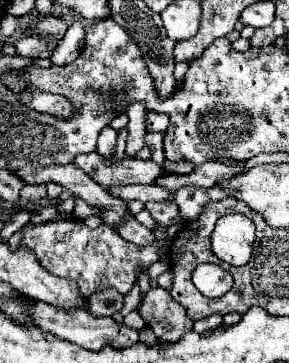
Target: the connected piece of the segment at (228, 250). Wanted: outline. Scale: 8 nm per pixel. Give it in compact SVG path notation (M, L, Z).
M242 214L224 215L216 221L212 233L212 253L234 267L246 265L256 241L255 225Z

